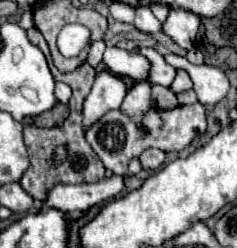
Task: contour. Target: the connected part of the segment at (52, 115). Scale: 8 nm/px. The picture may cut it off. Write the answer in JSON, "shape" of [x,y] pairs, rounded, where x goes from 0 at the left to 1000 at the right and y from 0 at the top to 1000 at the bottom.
{"shape":[[[236,411],[219,444],[203,444],[203,452],[169,460],[169,468],[152,468],[135,492],[143,492],[152,508],[245,508],[245,500],[262,500],[262,492],[278,484],[287,460],[295,460],[287,427]]]}

